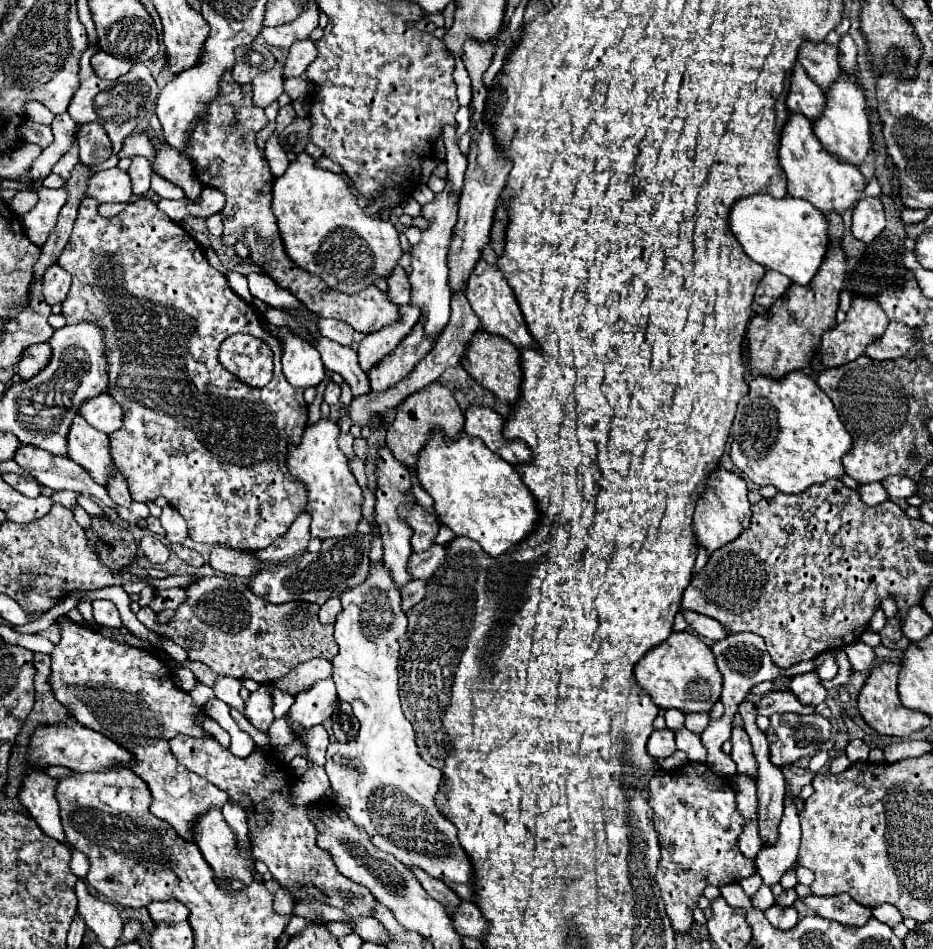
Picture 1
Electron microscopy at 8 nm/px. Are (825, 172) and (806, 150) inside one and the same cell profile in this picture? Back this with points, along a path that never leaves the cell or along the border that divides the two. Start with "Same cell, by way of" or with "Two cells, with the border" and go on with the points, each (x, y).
Same cell, by way of (813, 160)

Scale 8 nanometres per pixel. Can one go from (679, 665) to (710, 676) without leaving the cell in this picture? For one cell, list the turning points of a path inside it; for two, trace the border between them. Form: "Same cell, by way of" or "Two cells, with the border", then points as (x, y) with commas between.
Same cell, by way of (683, 674), (689, 669), (697, 663)

